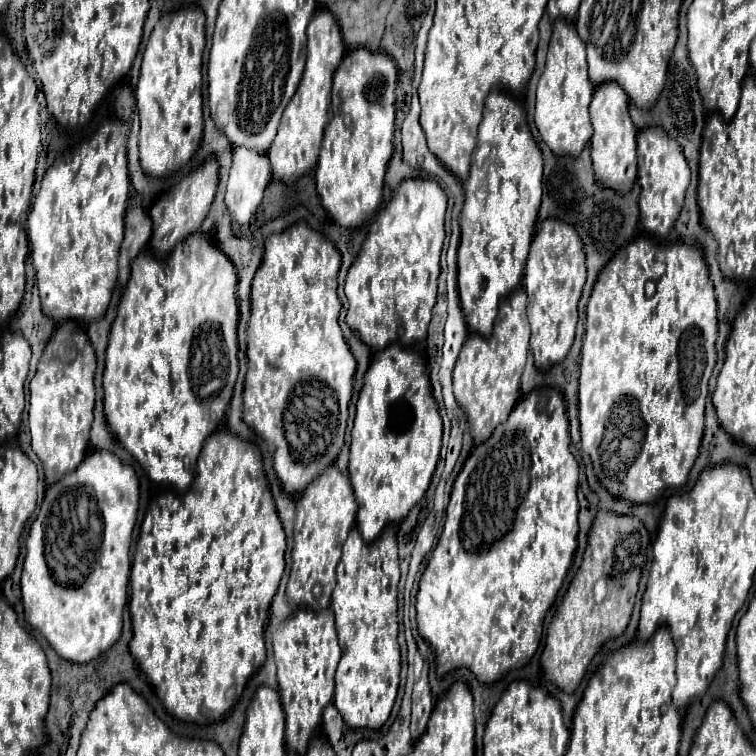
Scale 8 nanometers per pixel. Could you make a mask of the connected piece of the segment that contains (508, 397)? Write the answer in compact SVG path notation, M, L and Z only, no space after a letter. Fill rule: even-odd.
M521 287L509 293L499 305L493 333L489 337L483 337L479 333L469 335L457 359L457 367L453 371L453 391L457 403L467 415L475 443L485 441L491 431L507 419L509 411L519 399L521 373L529 355L529 323L525 303L527 295Z

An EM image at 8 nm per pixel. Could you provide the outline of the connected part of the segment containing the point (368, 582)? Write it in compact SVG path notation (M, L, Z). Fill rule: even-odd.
M353 527L343 543L343 555L337 565L337 585L331 595L331 609L335 613L335 625L341 645L341 661L335 675L335 707L349 727L379 729L395 703L401 671L401 655L397 643L397 583L399 583L399 559L395 531L387 527L373 543L365 543L359 531Z

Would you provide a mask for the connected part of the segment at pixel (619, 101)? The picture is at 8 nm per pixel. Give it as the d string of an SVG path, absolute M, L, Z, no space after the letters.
M615 81L595 85L593 101L591 101L591 123L593 123L593 137L591 137L591 159L593 169L597 169L597 179L601 183L609 183L609 187L617 187L619 191L629 191L637 177L637 153L635 153L635 135L637 127L629 117L629 97Z

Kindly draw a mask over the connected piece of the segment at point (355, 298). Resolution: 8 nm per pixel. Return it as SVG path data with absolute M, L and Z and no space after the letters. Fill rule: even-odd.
M405 179L395 189L395 195L387 203L387 207L381 209L379 215L369 225L363 247L345 277L345 295L349 301L347 323L351 325L353 331L359 333L359 337L363 339L363 343L371 347L371 351L385 349L387 343L393 343L397 339L397 335L401 335L401 341L405 339L405 345L419 345L425 339L427 325L431 319L431 309L437 297L439 255L445 239L445 229L443 229L445 209L447 209L447 197L439 189L437 181Z

